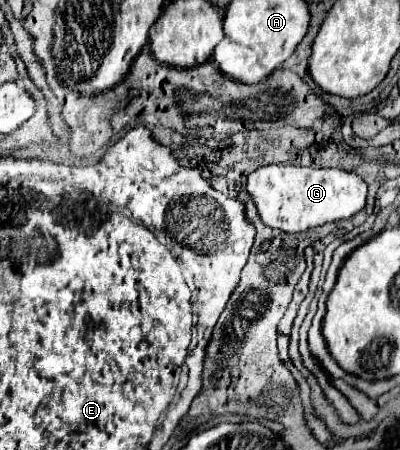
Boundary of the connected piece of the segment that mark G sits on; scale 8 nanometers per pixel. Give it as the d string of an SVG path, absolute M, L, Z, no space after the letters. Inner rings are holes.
M265 165L249 175L247 193L265 225L285 233L299 233L323 223L353 217L365 207L367 183L359 175L343 169Z

